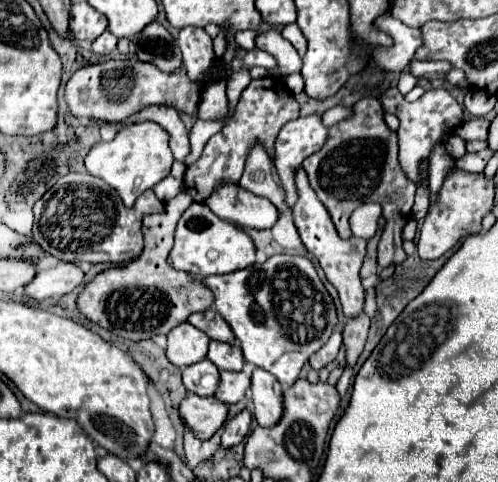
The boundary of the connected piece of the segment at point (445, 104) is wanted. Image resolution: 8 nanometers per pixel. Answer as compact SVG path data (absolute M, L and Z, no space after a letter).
M387 89L387 93L383 93L383 97L381 97L381 103L387 113L397 115L401 121L399 131L397 131L397 135L399 135L399 163L407 171L407 177L417 183L419 161L429 157L433 145L441 141L445 131L455 129L463 121L463 107L445 89L425 91L425 95L421 99L417 99L415 103L405 101L405 97L397 89Z

